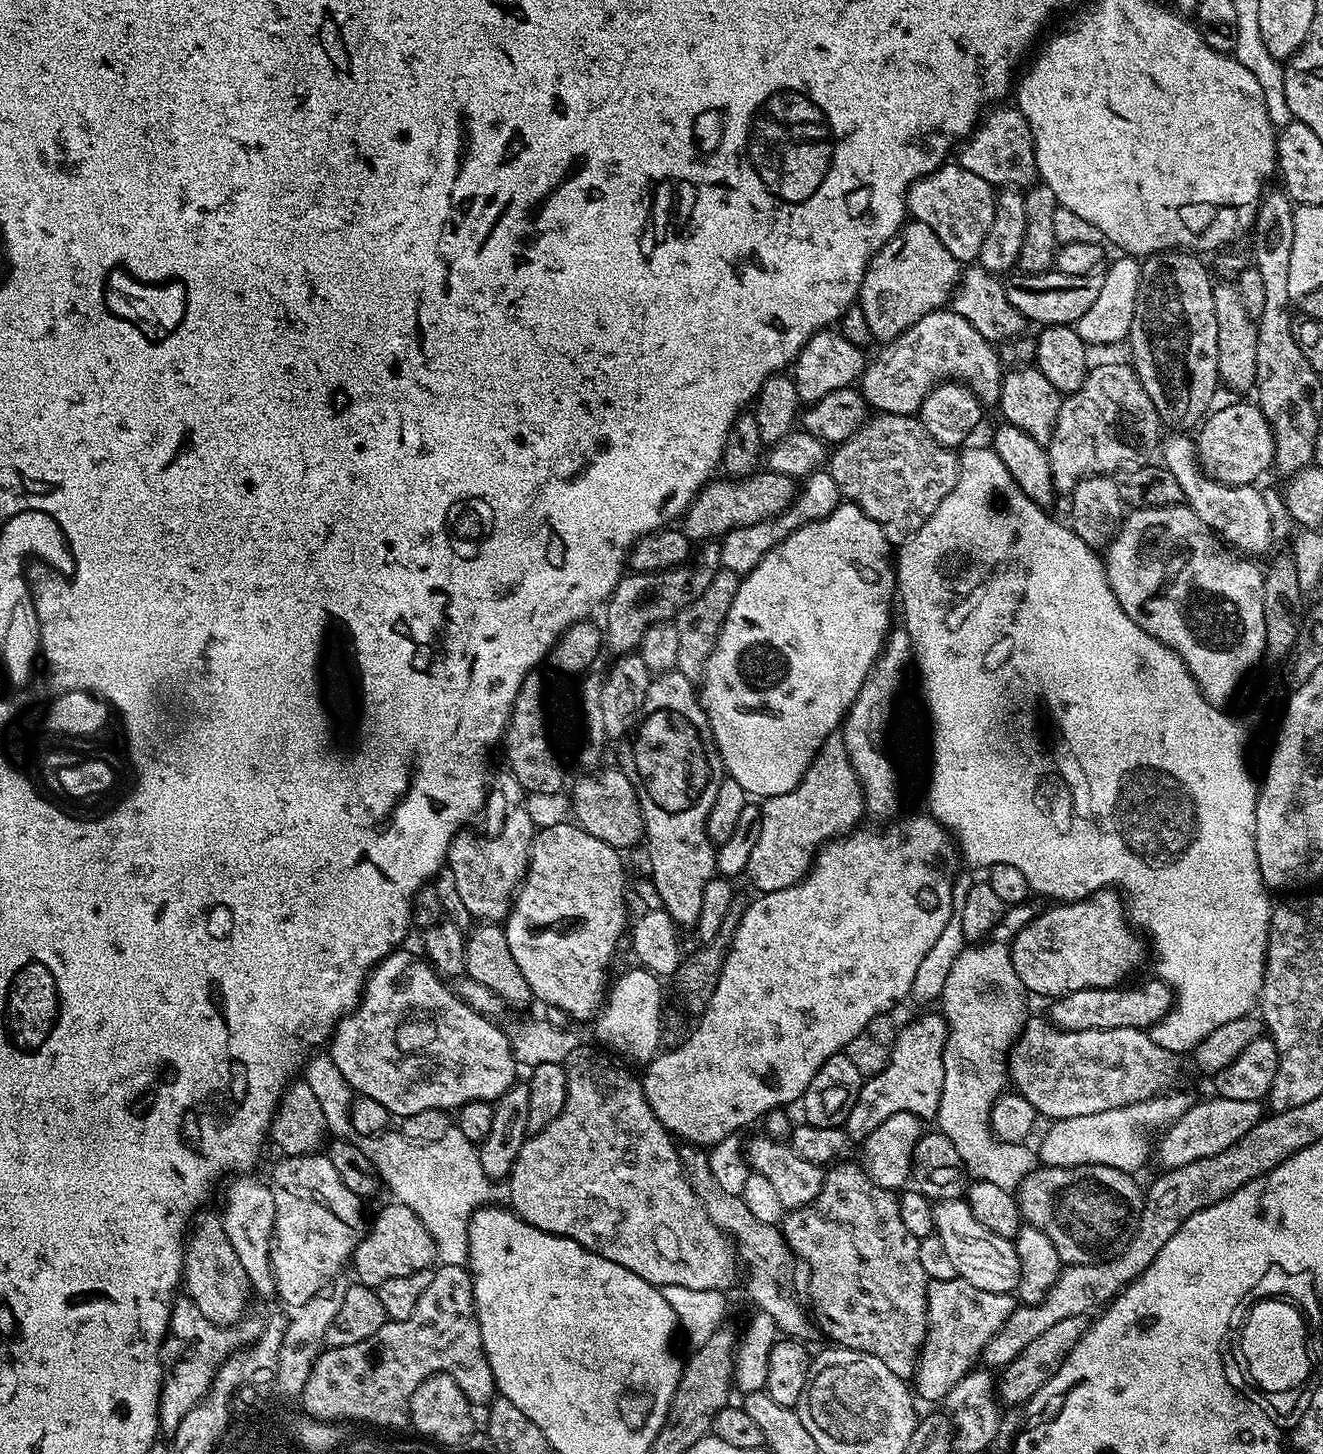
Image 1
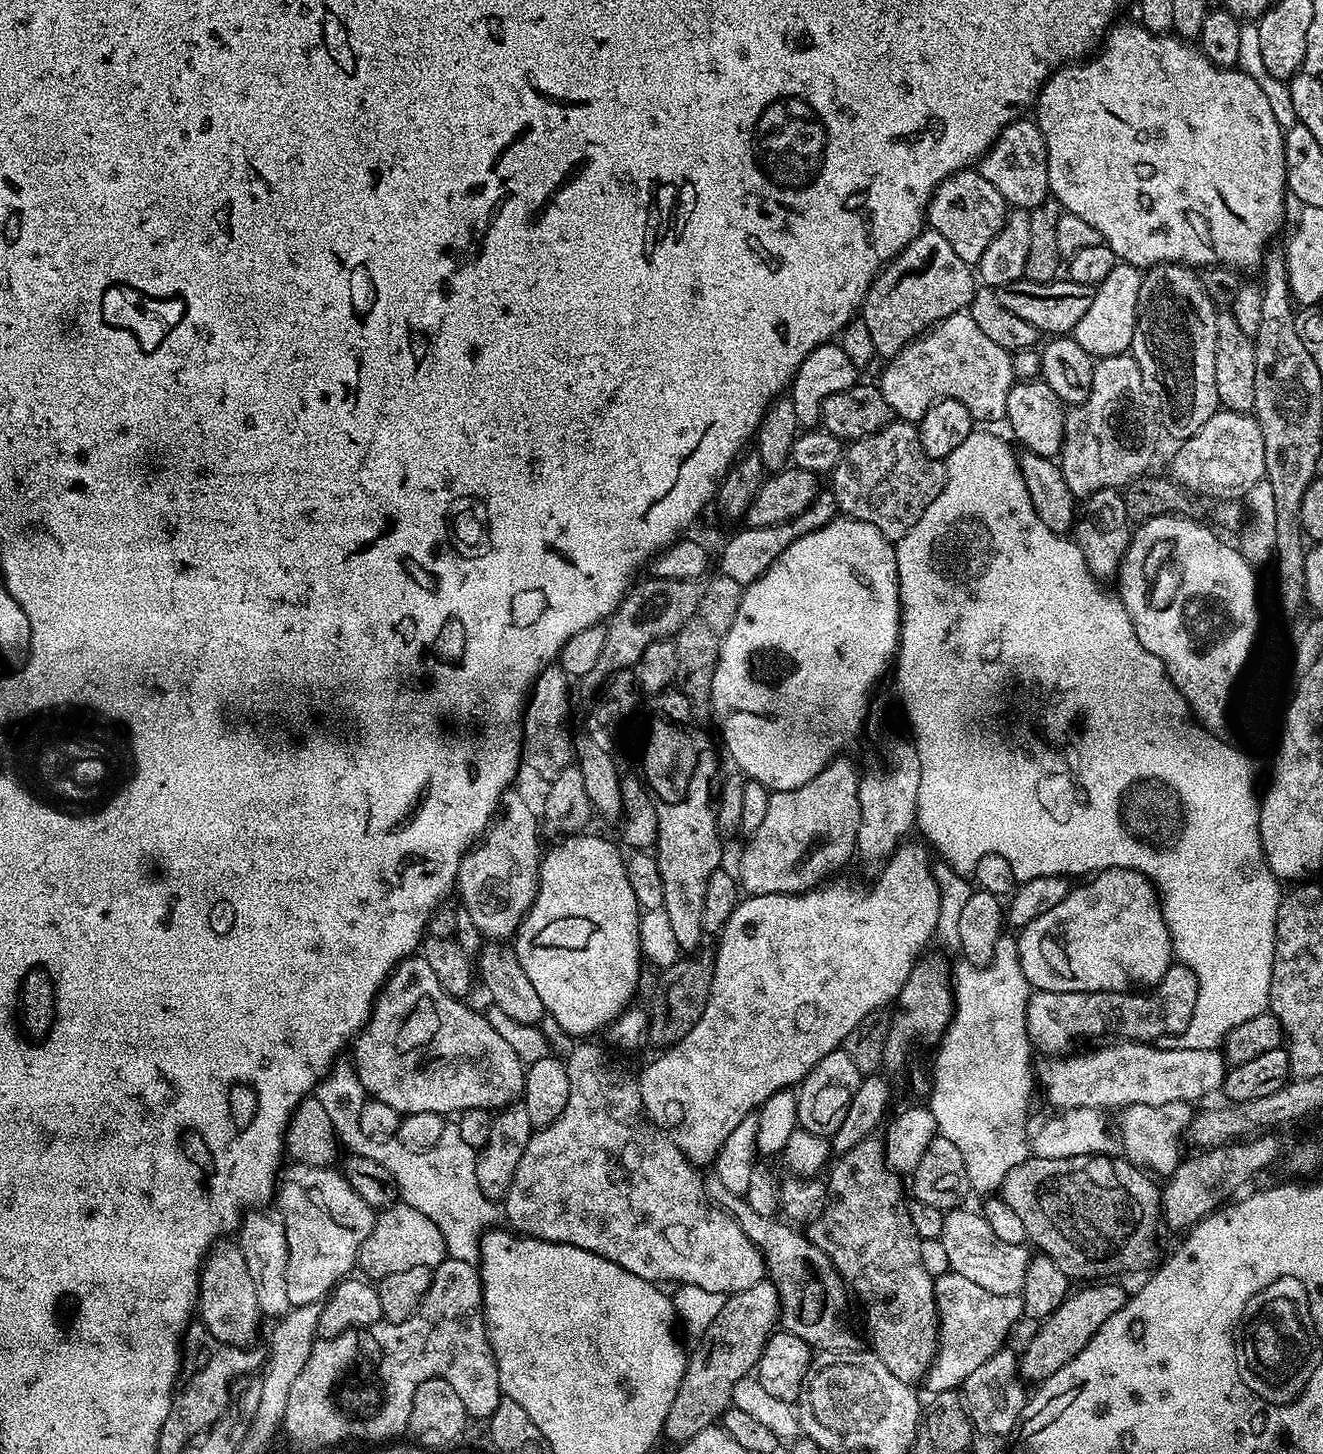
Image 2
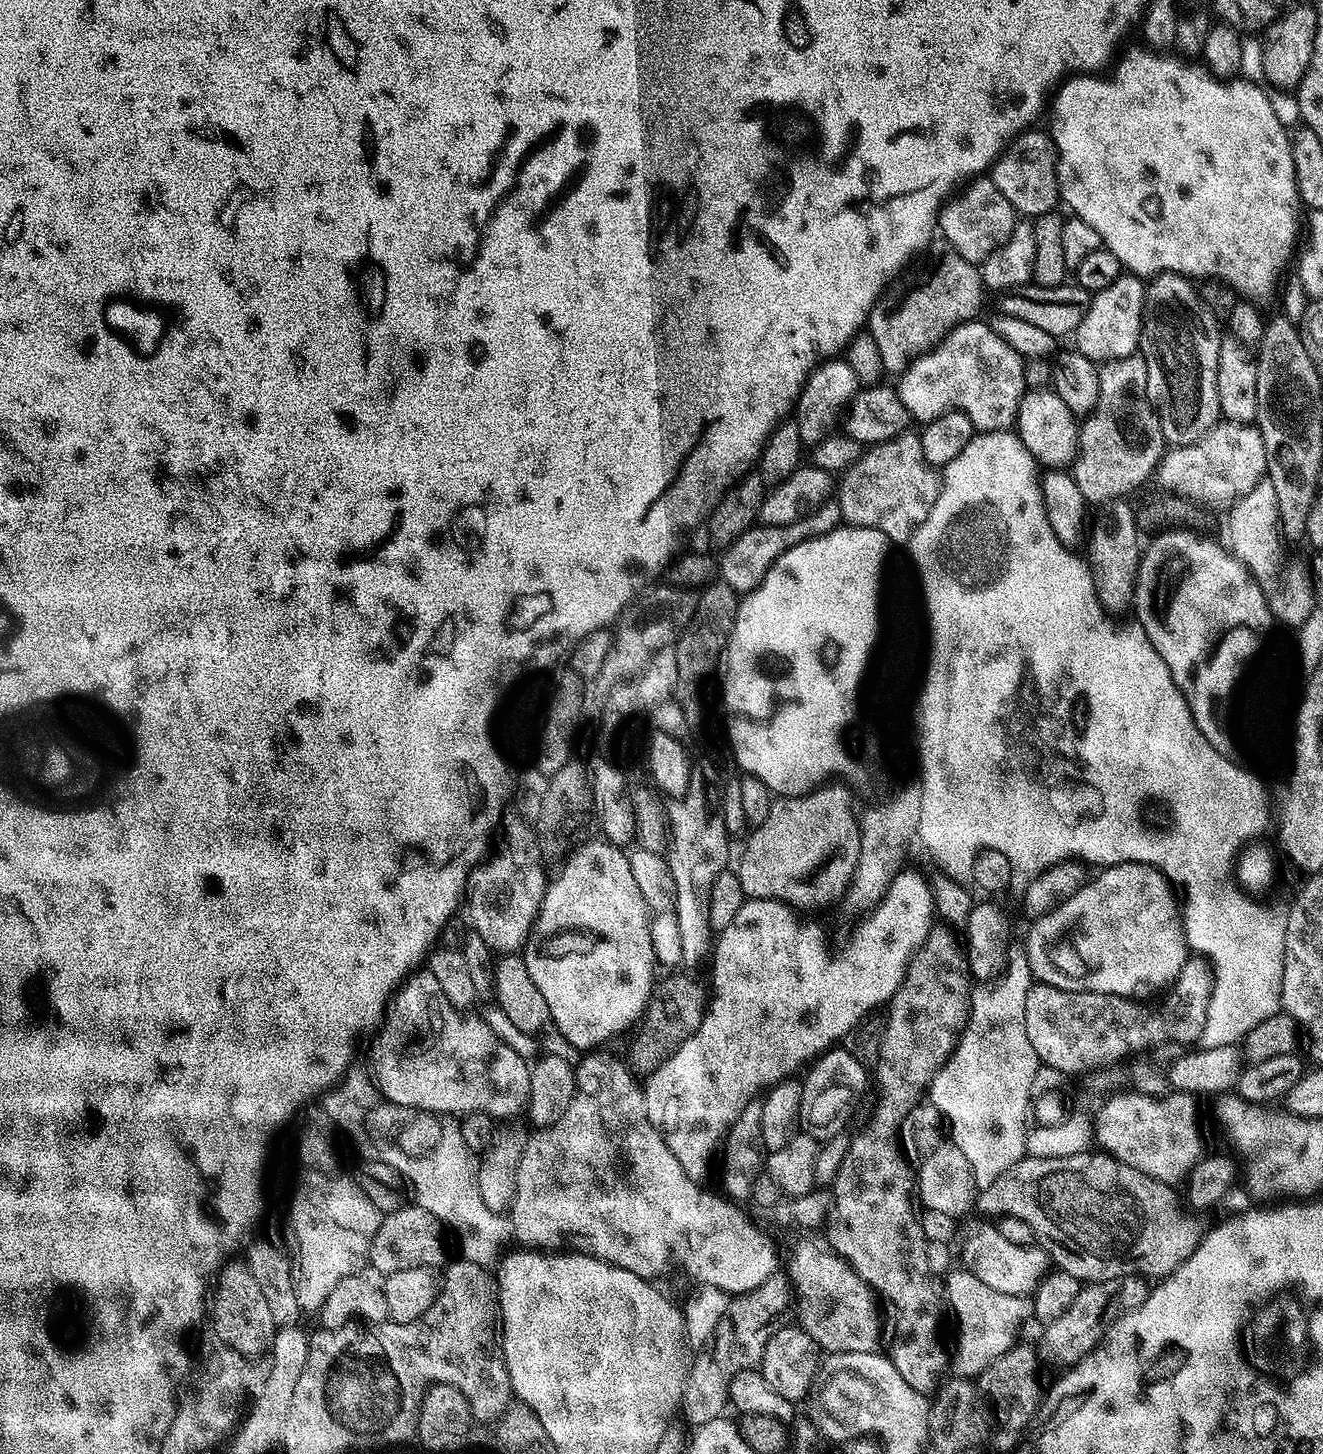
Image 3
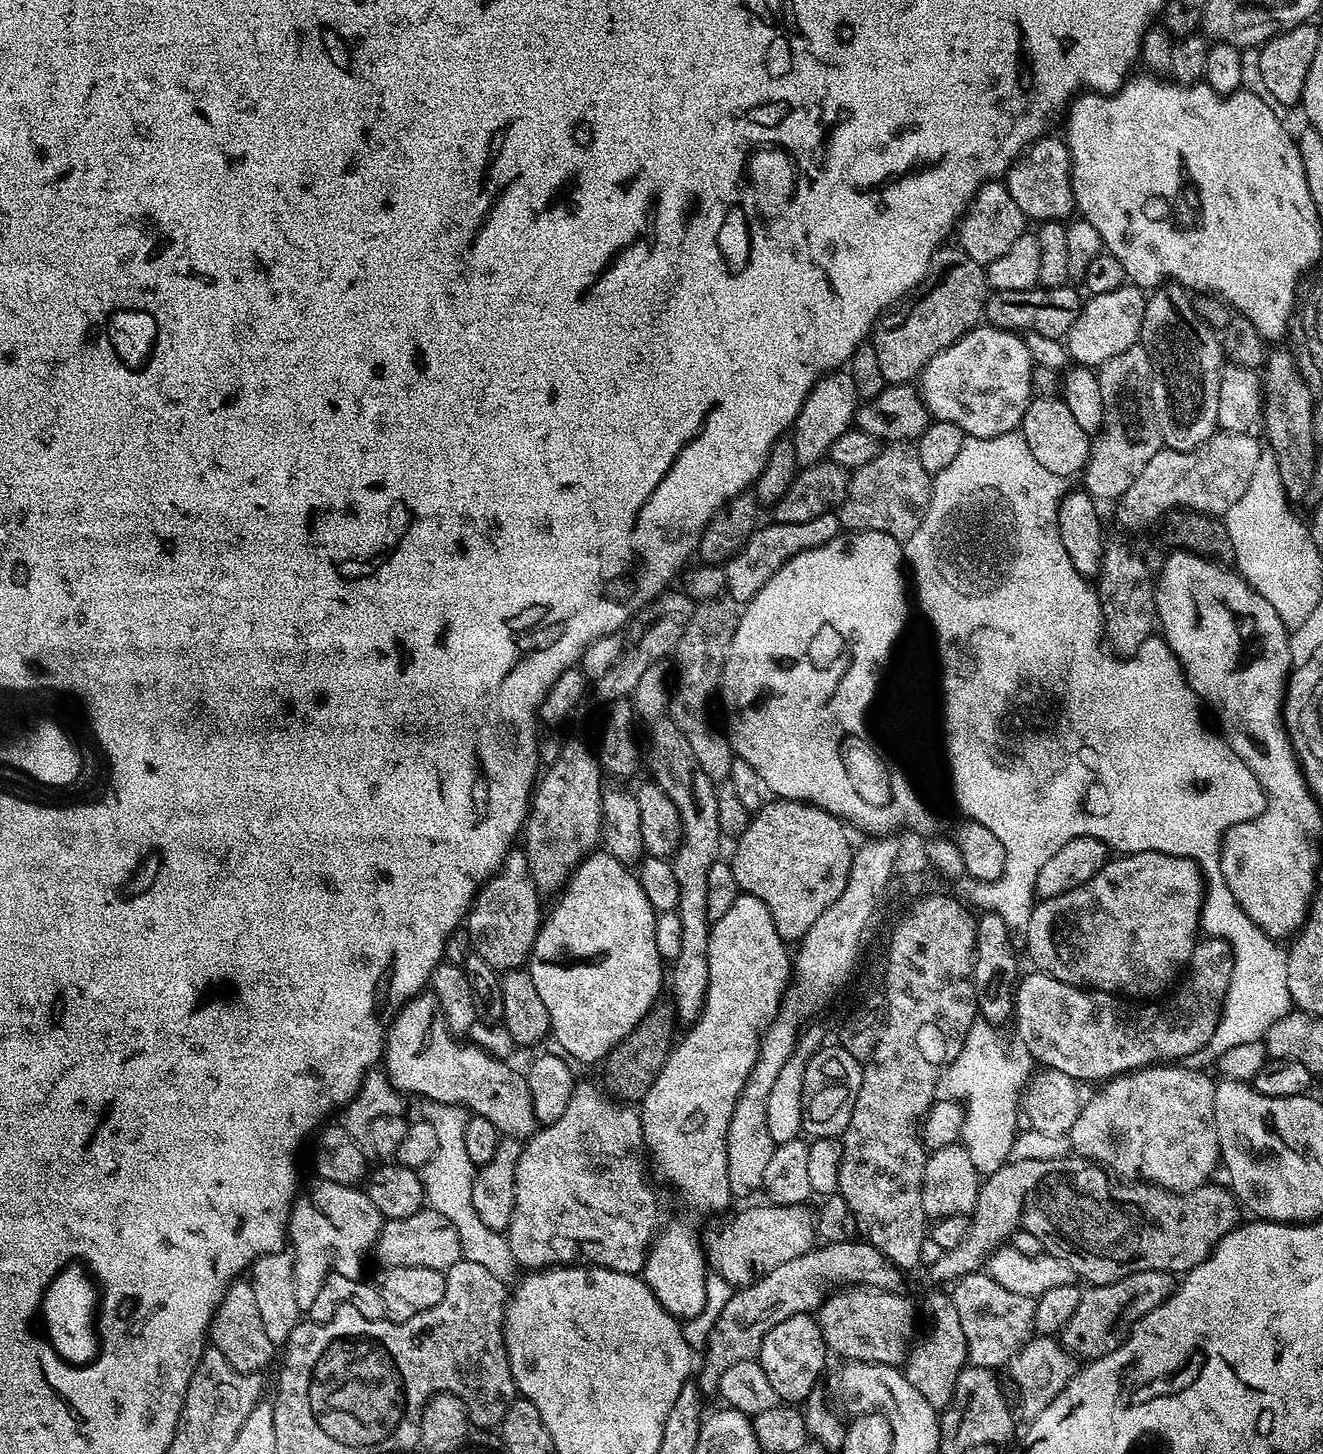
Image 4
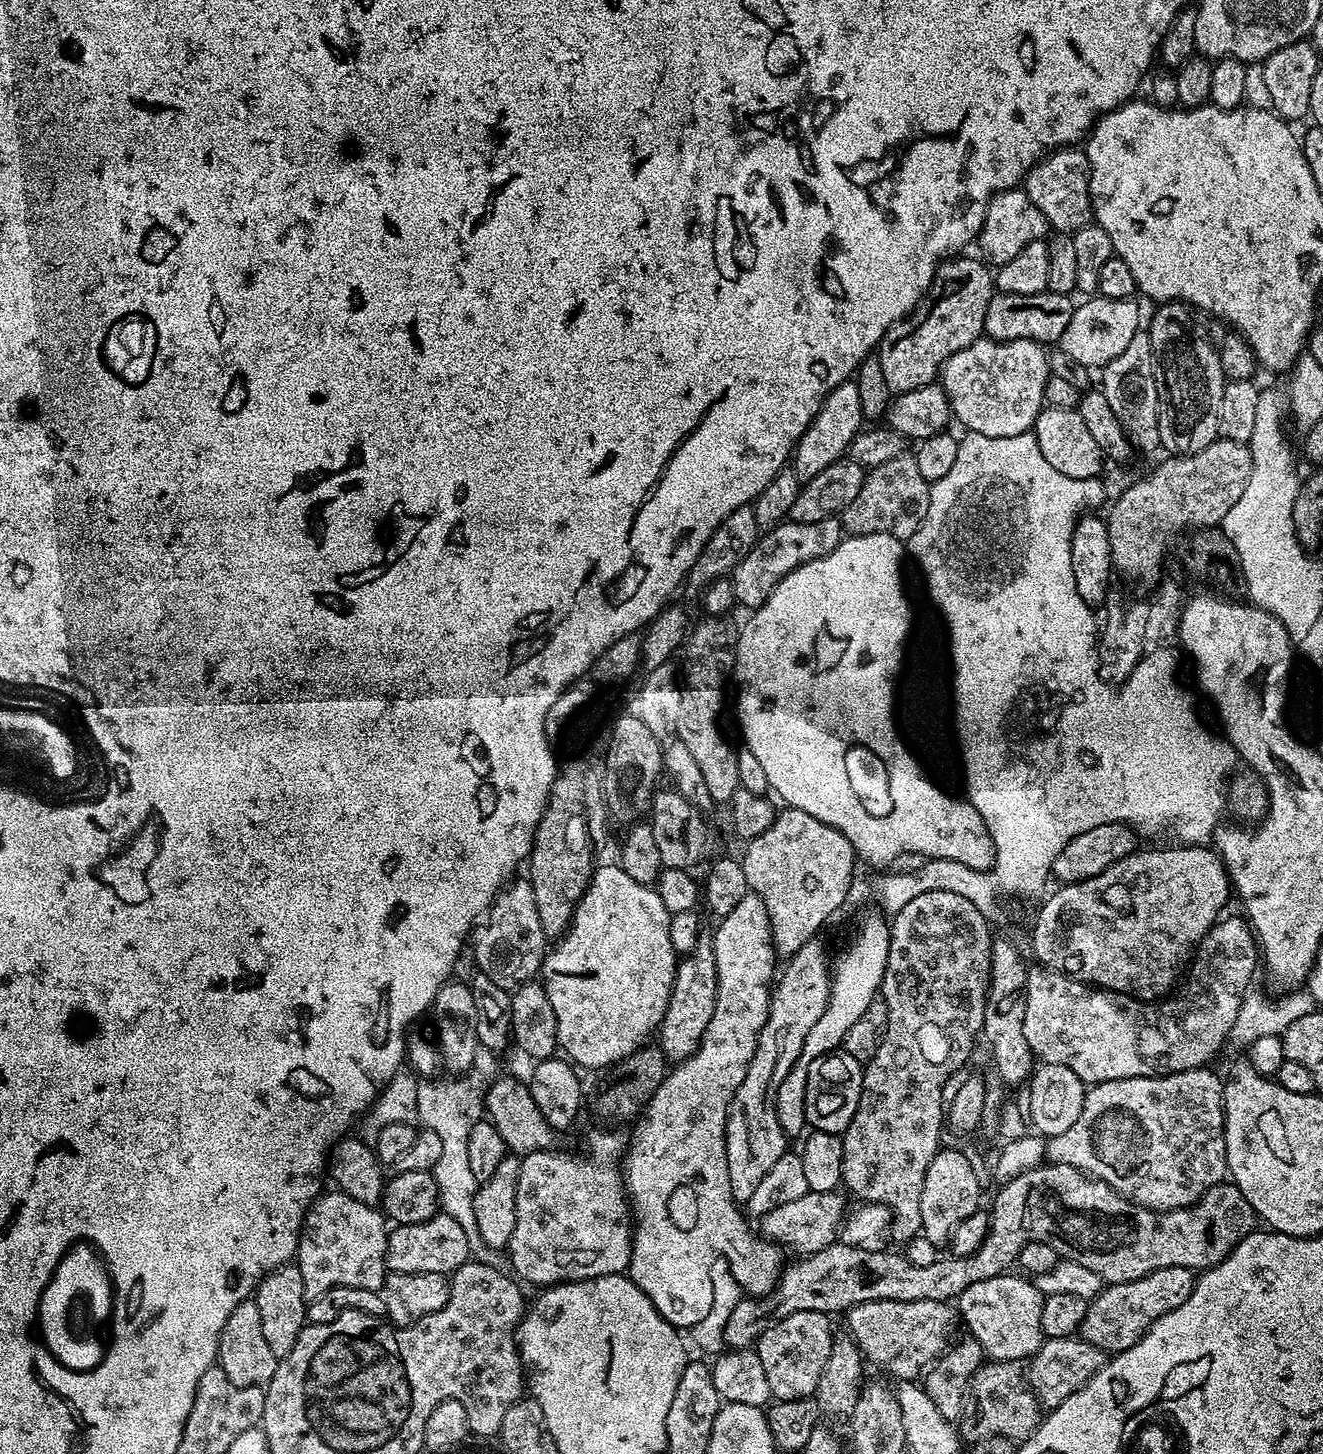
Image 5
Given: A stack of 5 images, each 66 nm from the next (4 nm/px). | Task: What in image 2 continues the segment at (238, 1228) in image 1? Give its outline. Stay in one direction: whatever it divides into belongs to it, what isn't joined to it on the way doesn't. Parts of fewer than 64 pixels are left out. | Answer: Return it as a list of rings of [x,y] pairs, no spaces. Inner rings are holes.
[[[256,1210],[245,1211],[238,1229],[238,1245],[242,1254],[245,1255],[247,1269],[250,1270],[250,1275],[254,1280],[255,1289],[258,1292],[258,1304],[260,1311],[265,1317],[279,1318],[285,1316],[292,1308],[290,1299],[287,1297],[287,1232],[284,1229],[284,1220],[279,1211],[273,1212],[252,1212]]]

